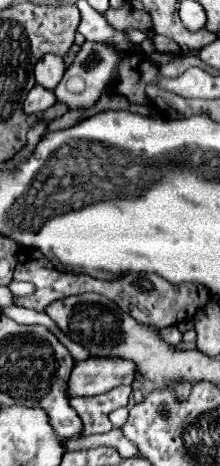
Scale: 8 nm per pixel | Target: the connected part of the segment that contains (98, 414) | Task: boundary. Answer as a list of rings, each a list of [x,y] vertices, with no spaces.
[[[118,386],[112,388],[106,394],[88,396],[88,398],[70,398],[70,406],[78,412],[78,416],[84,422],[84,428],[80,436],[86,434],[106,434],[112,430],[112,422],[108,418],[110,412],[116,408],[122,408],[128,404],[132,388],[130,386]]]

